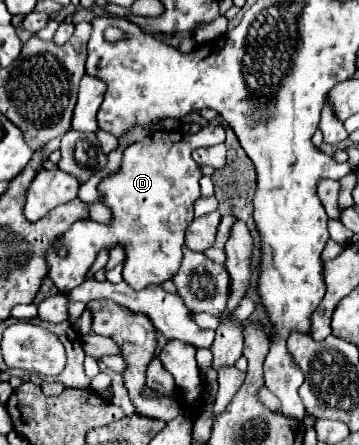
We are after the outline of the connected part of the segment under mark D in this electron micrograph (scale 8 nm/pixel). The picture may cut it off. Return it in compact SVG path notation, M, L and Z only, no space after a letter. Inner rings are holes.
M207 125L203 127L199 133L183 133L183 131L161 131L159 139L155 135L147 137L141 143L133 143L123 151L123 161L119 171L107 175L99 185L99 193L103 197L103 203L111 209L111 221L105 223L97 223L93 219L81 219L75 221L55 243L53 247L47 251L47 267L49 273L47 277L57 285L57 289L61 293L69 293L73 287L77 287L79 283L83 283L81 279L85 279L89 267L93 265L95 257L99 251L103 249L113 249L115 245L123 245L125 249L125 265L123 265L123 279L133 287L133 289L143 289L151 283L161 285L163 281L171 279L179 265L181 265L181 249L183 249L183 235L185 229L189 225L189 221L193 219L193 201L199 199L199 179L201 169L199 165L191 159L193 149L197 147L211 147L217 143L225 141L225 129L221 125ZM67 247L67 257L61 259L59 257L59 249Z

